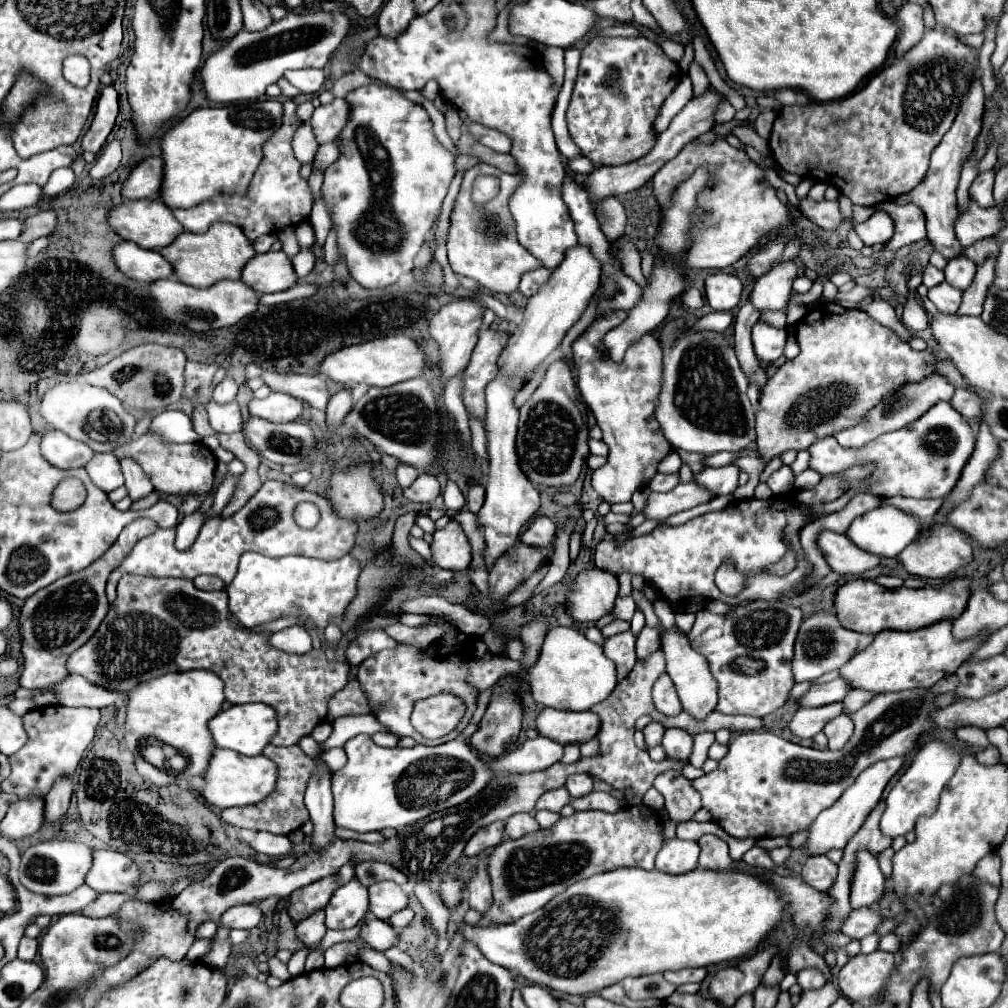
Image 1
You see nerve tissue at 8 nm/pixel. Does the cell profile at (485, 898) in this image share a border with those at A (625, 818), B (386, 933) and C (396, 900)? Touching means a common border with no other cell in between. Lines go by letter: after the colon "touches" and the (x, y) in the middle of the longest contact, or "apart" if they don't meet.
A: touches (491, 890)
B: apart
C: apart

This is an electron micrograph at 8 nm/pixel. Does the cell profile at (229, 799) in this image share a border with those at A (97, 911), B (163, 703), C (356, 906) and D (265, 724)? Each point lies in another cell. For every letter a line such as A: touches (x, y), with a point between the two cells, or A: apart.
A: apart
B: touches (209, 761)
C: apart
D: touches (238, 752)

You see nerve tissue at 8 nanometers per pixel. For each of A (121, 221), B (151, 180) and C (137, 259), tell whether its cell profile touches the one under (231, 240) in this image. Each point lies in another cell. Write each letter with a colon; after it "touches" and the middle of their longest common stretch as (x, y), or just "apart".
A: touches (172, 242)
B: apart
C: touches (170, 263)

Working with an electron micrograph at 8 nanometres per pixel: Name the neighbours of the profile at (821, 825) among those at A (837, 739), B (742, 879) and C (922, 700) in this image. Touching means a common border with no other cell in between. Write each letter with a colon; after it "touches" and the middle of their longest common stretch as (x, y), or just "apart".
A: apart
B: apart
C: touches (852, 784)

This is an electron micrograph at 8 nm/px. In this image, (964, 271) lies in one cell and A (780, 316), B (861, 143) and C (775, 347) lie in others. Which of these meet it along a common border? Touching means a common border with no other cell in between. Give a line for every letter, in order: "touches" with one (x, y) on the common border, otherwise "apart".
A: apart
B: apart
C: apart

